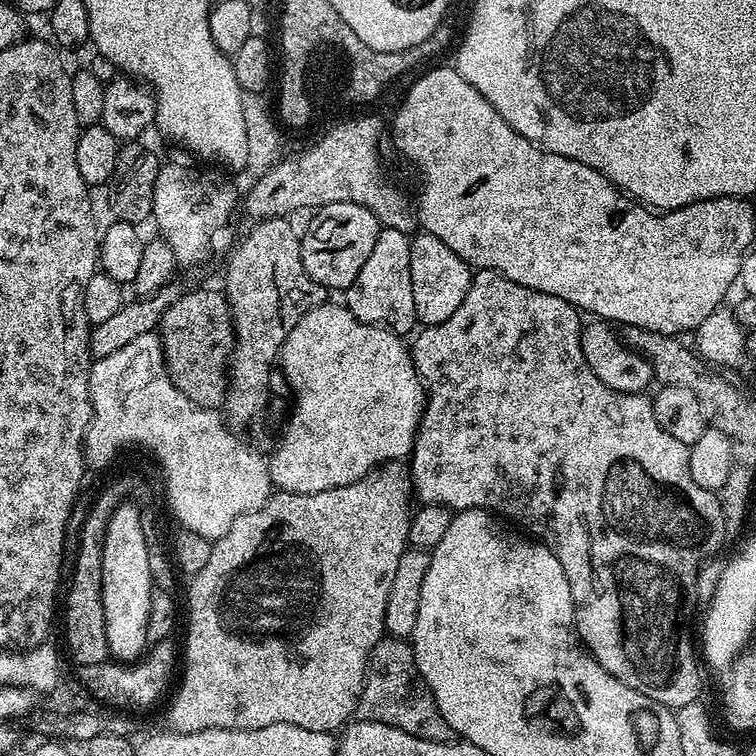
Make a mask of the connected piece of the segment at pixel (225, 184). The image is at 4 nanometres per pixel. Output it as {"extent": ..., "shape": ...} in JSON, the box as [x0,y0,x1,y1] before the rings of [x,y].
{"extent":[152,164,236,265],"shape":[[[168,164],[156,173],[156,181],[152,187],[152,215],[156,220],[159,235],[174,250],[177,265],[204,264],[215,252],[231,249],[232,215],[236,212],[236,188],[223,176],[223,171],[203,172],[200,168],[187,168],[184,164]]]}

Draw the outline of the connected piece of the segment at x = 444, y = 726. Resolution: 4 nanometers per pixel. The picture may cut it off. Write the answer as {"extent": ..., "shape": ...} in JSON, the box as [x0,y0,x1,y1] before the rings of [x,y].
{"extent":[358,636,454,744],"shape":[[[398,636],[381,638],[368,656],[368,674],[364,678],[358,716],[362,720],[389,724],[406,734],[414,734],[430,742],[447,744],[454,736],[450,722],[446,722],[442,710],[438,710],[434,694],[418,670],[411,643]]]}

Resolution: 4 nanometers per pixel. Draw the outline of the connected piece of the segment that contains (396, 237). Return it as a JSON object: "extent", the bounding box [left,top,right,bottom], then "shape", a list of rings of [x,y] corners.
{"extent":[346,227,417,334],"shape":[[[381,227],[378,242],[374,242],[374,250],[370,250],[370,258],[366,258],[362,270],[358,270],[358,278],[354,278],[346,290],[346,307],[362,322],[381,325],[397,334],[411,333],[417,327],[414,286],[410,286],[411,245],[409,233]]]}

